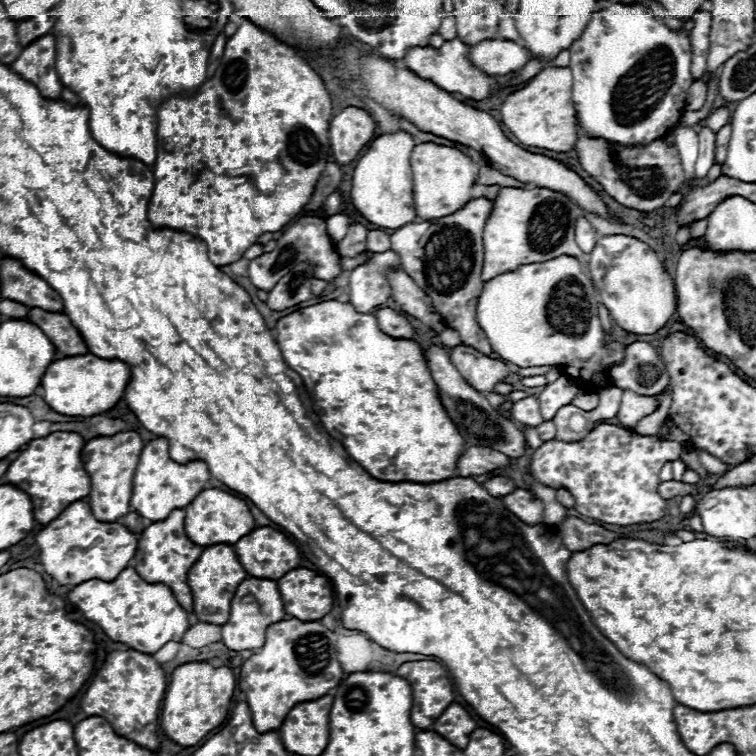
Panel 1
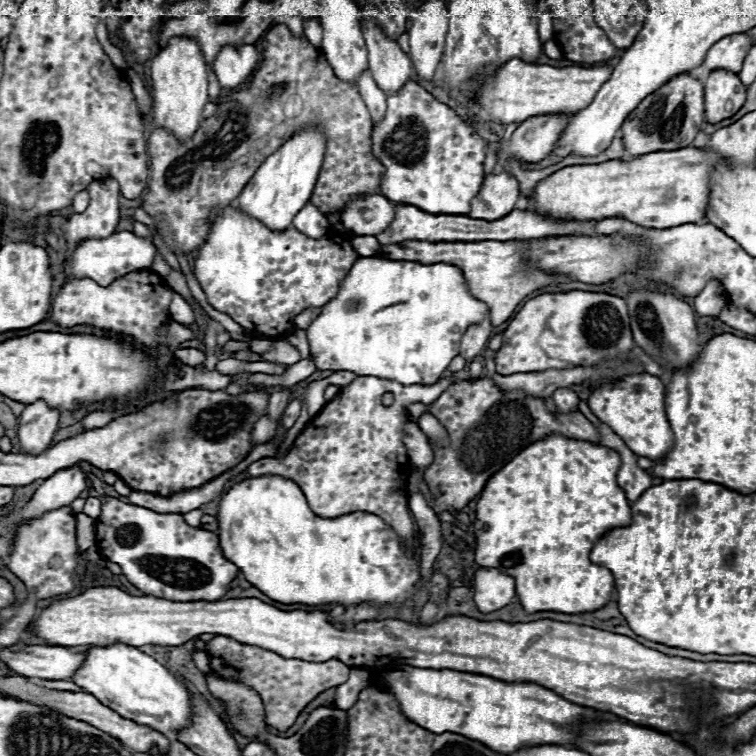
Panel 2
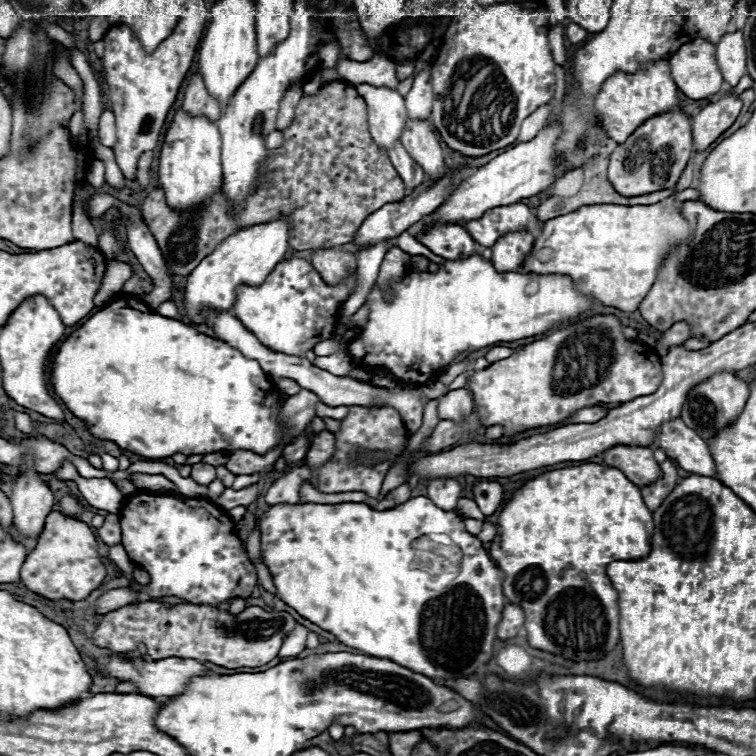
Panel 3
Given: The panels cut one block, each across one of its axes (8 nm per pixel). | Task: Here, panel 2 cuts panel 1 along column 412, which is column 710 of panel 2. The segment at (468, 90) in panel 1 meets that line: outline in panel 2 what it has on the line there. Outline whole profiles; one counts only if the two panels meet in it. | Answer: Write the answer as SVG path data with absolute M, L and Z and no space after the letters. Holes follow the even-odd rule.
M732 34L732 36L726 36L726 38L718 40L706 52L706 58L704 58L702 64L708 70L728 70L728 72L738 74L740 68L742 68L744 56L746 56L746 52L750 50L752 44L754 42L750 40L748 34Z

